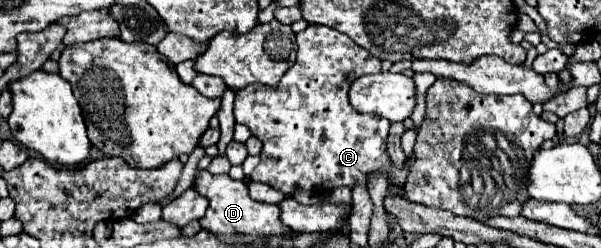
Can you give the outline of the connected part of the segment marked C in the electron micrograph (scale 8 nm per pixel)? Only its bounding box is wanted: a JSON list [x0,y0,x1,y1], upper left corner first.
[234,26,390,196]

